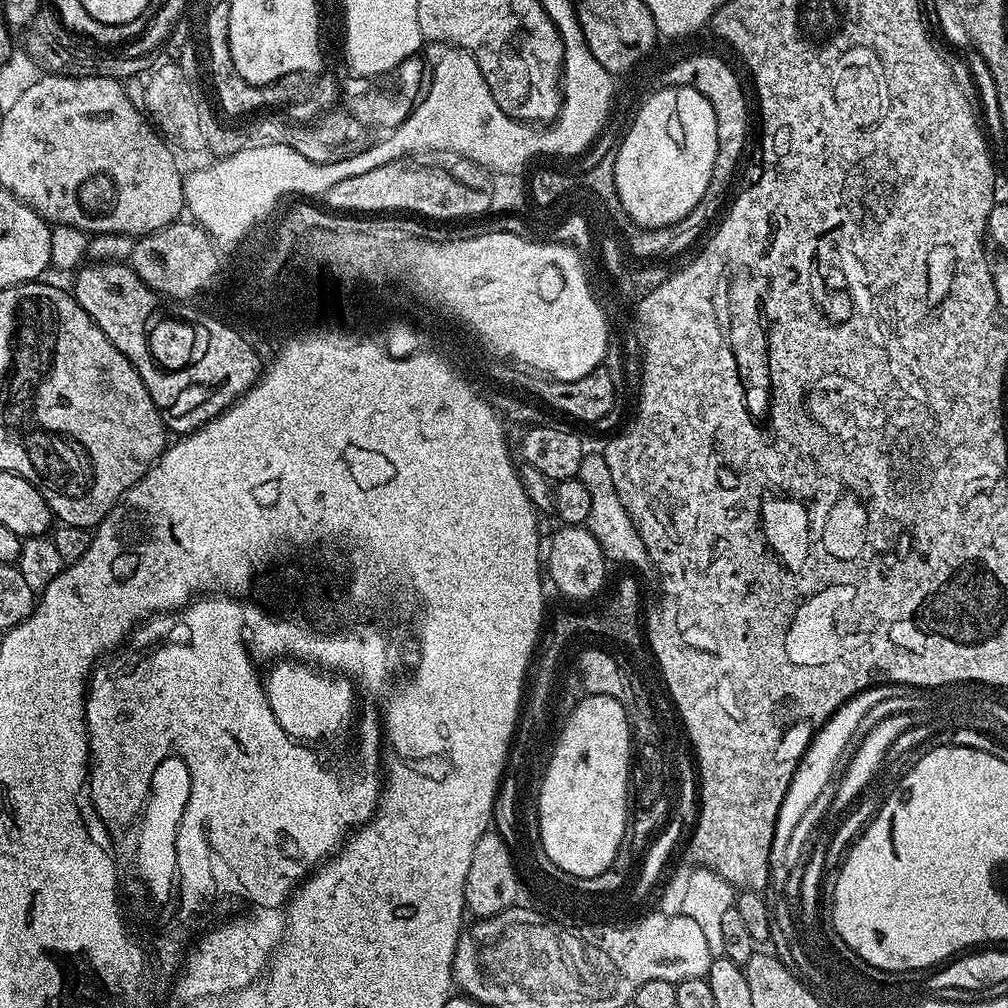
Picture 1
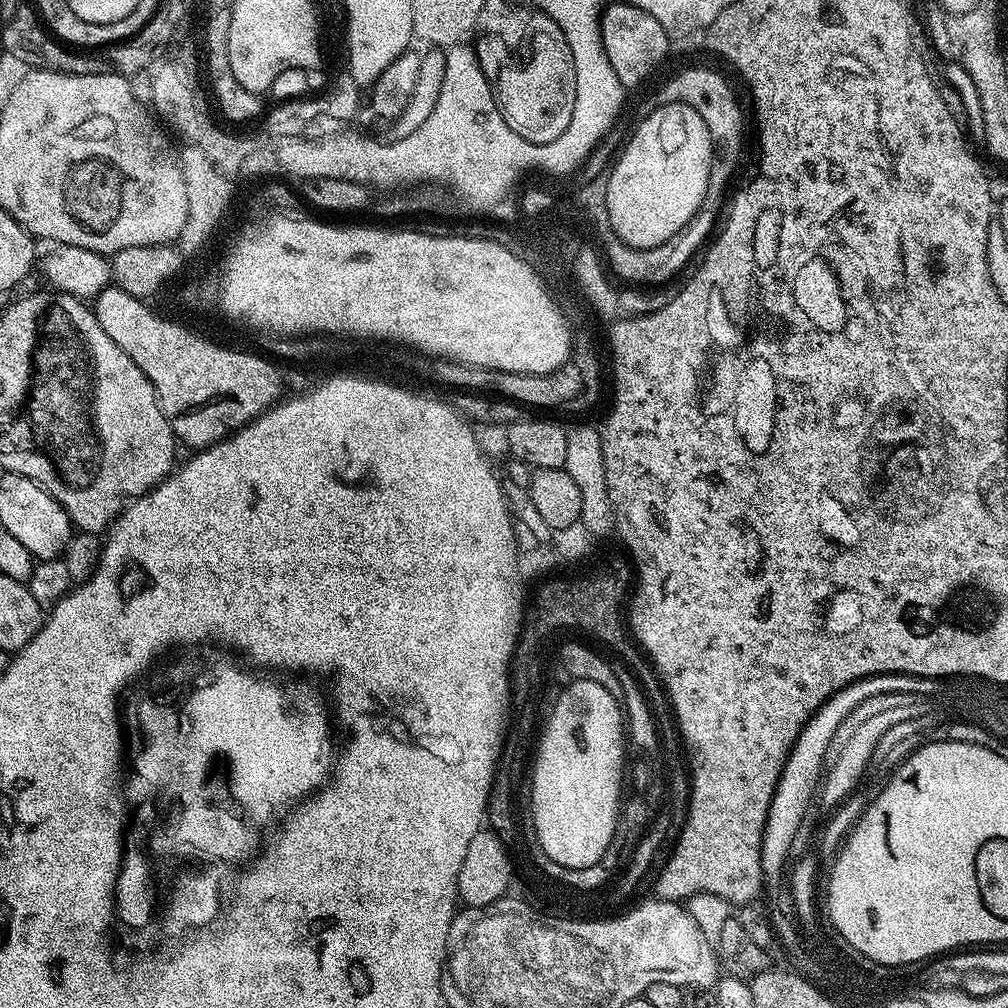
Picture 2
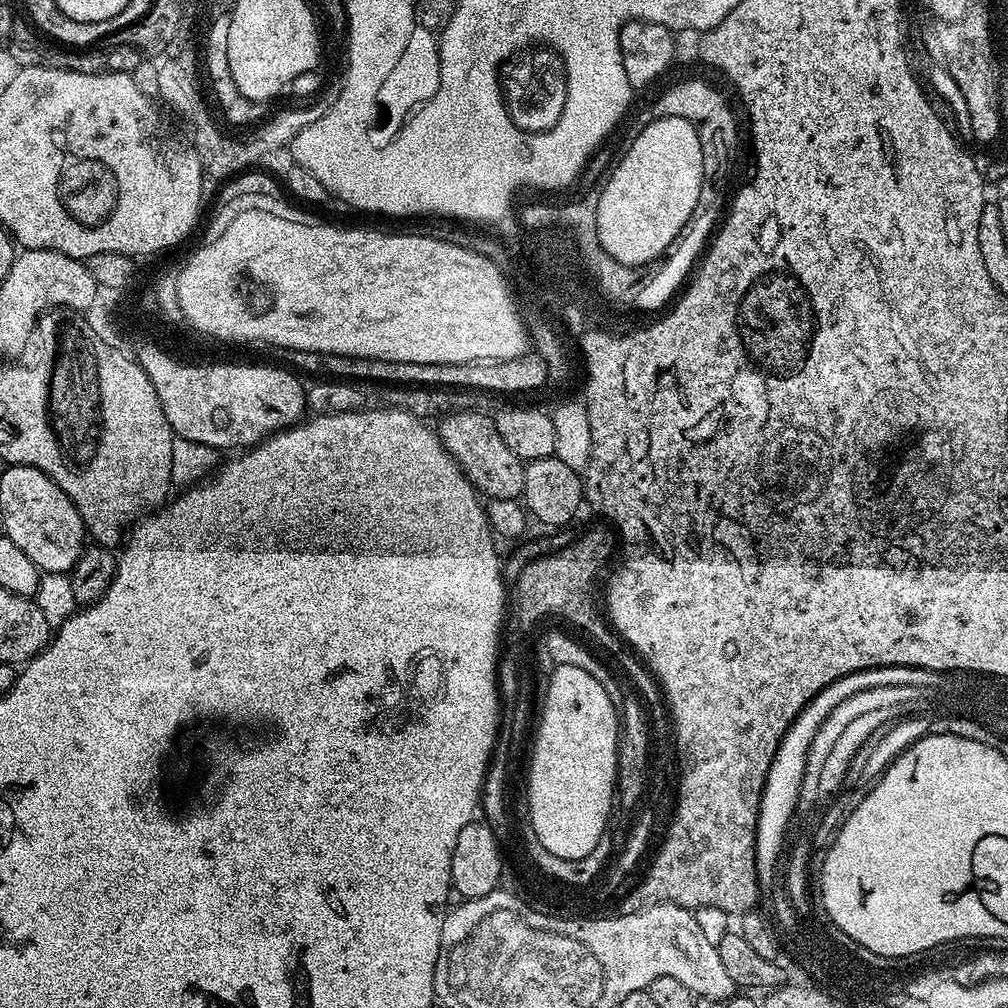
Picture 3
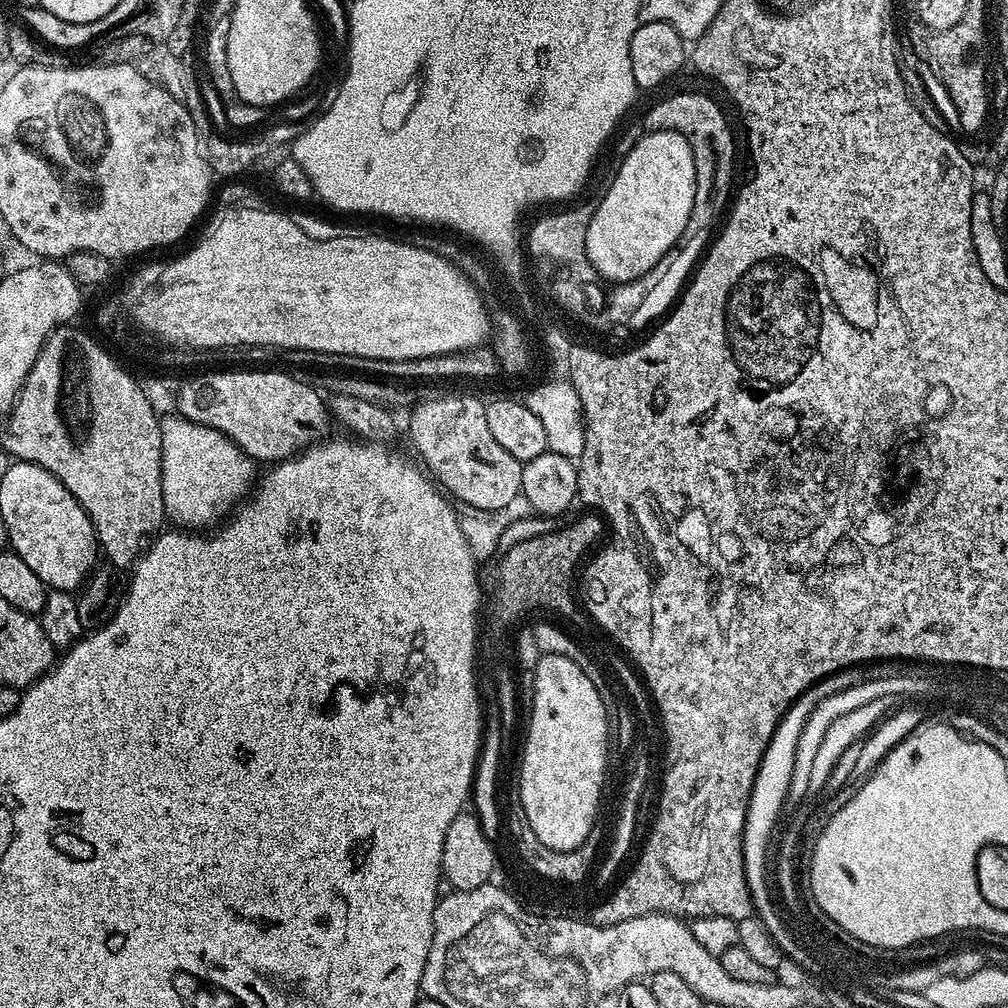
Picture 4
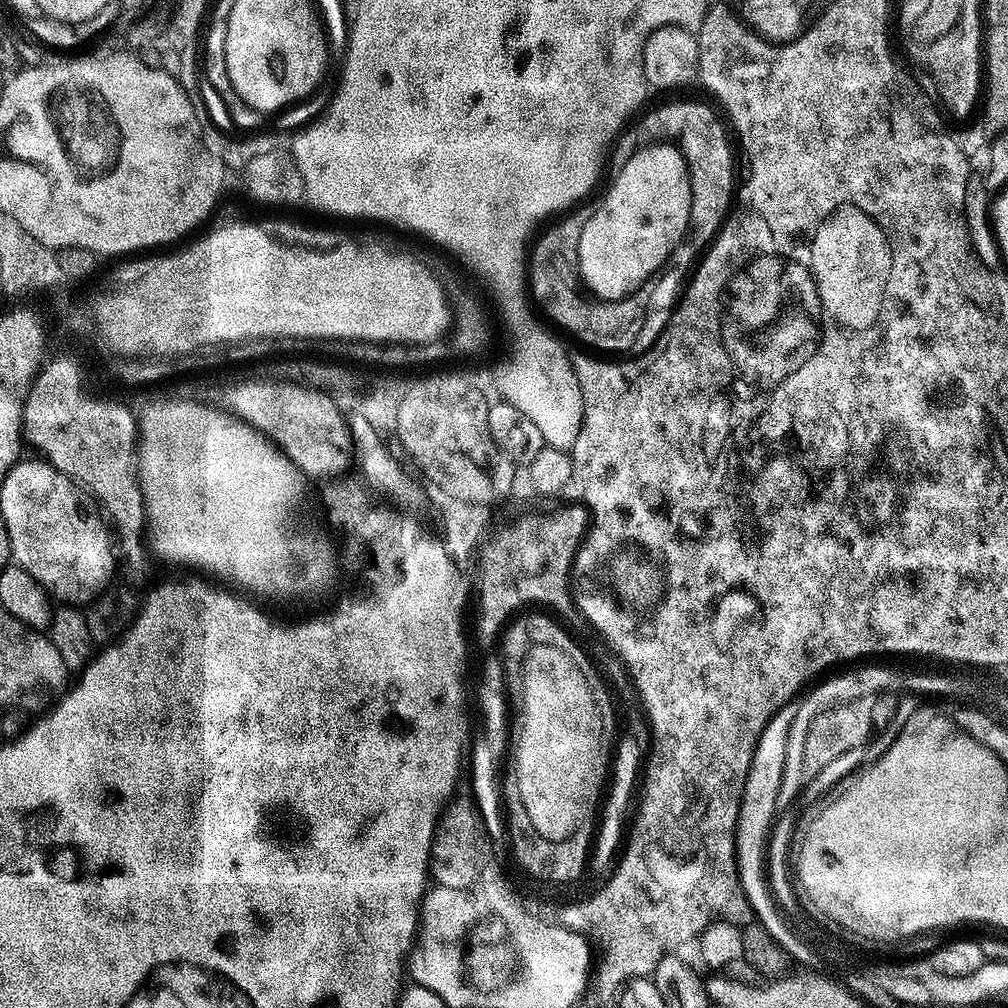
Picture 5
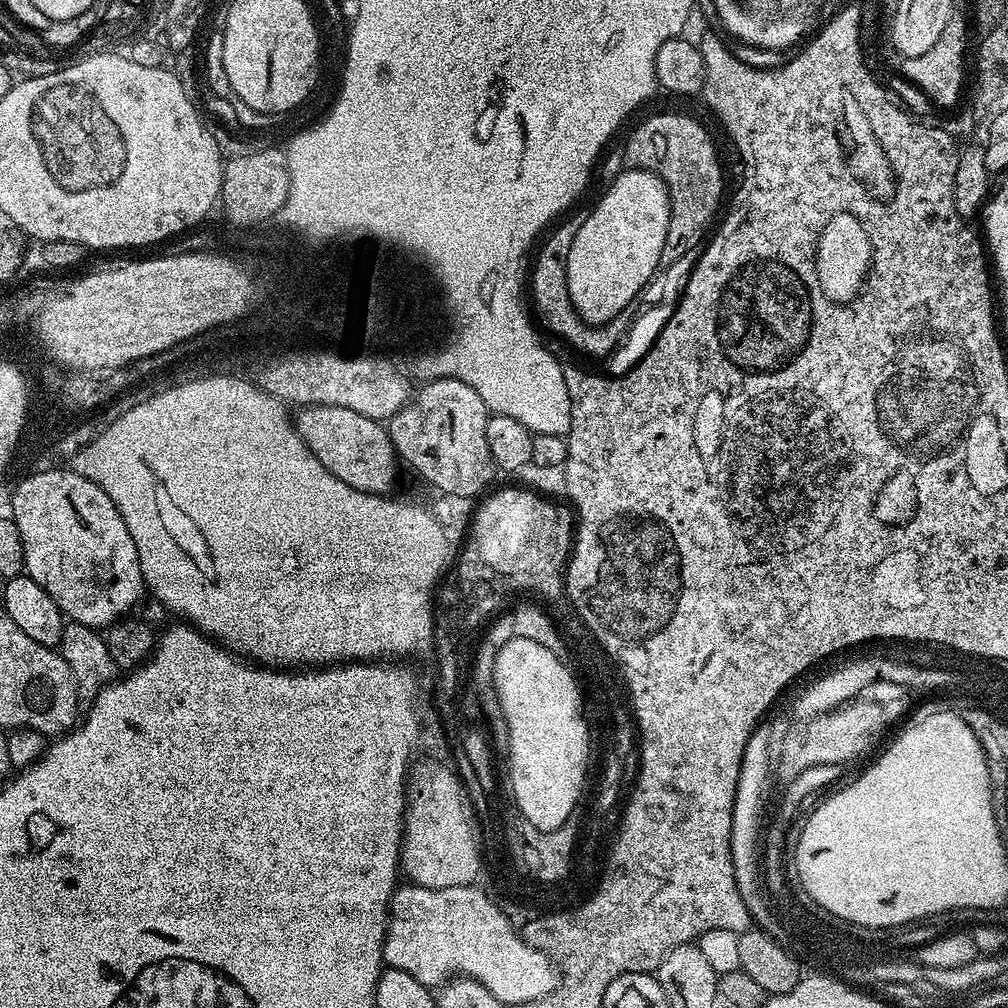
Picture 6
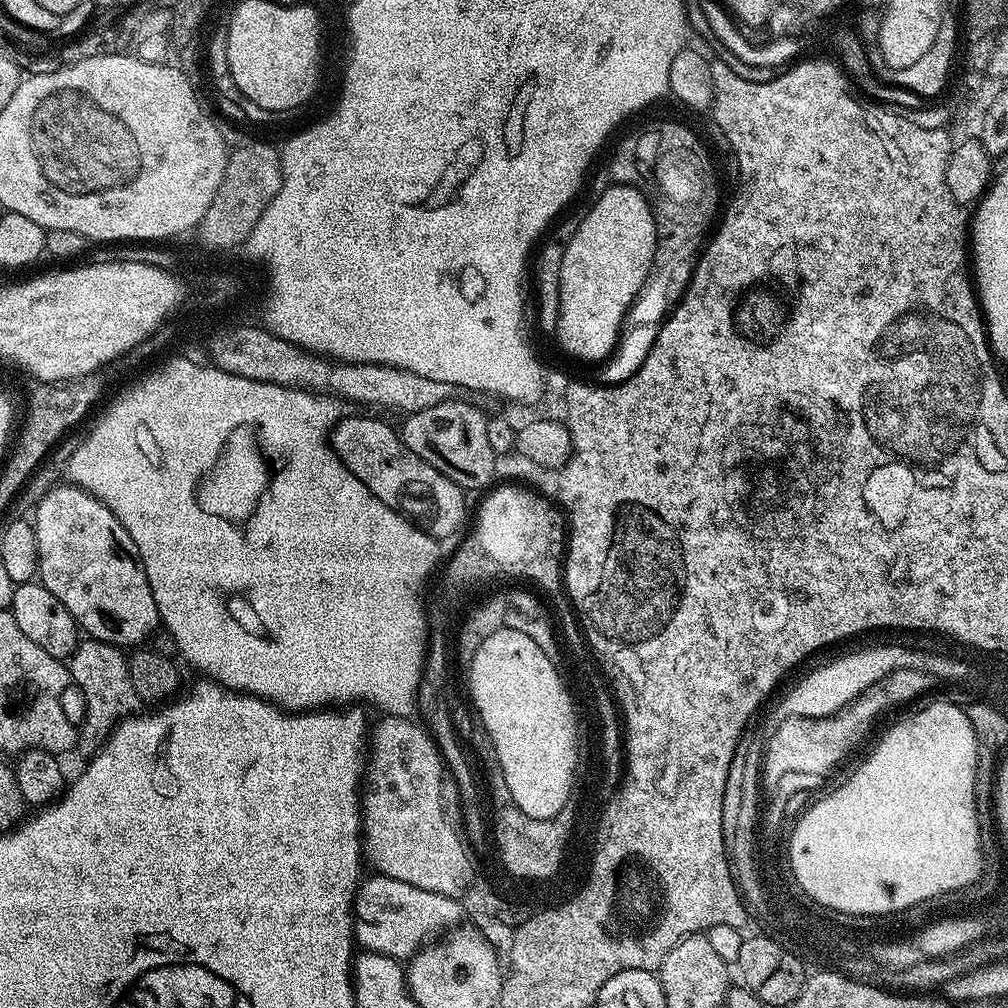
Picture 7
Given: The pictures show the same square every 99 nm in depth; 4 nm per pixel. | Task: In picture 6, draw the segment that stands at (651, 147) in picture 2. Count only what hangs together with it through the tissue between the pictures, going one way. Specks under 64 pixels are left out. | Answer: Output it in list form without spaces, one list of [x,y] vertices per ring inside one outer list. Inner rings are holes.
[[[629,167],[627,171],[618,173],[605,190],[604,197],[596,200],[590,218],[579,227],[574,237],[566,262],[569,296],[585,323],[595,326],[610,322],[620,313],[627,313],[636,295],[651,285],[662,264],[656,256],[660,256],[664,228],[668,228],[668,200],[664,200],[664,188],[660,188],[660,180],[656,180],[647,168]]]

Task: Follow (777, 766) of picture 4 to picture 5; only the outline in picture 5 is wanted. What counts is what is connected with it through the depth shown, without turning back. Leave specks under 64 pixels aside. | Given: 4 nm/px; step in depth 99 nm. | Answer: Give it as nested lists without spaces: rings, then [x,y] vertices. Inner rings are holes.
[[[750,766],[742,794],[740,817],[736,823],[736,865],[740,867],[742,890],[750,902],[753,913],[759,916],[760,923],[774,938],[774,942],[778,942],[778,946],[787,950],[793,961],[799,962],[802,958],[806,958],[806,950],[800,948],[800,944],[796,944],[796,940],[792,940],[792,936],[788,936],[788,932],[784,932],[784,927],[776,920],[771,908],[766,903],[767,896],[764,892],[764,885],[760,882],[759,874],[761,840],[764,837],[764,829],[767,828],[769,818],[775,820],[778,815],[776,799],[778,798],[778,786],[782,786],[784,770],[783,768],[754,768]]]

